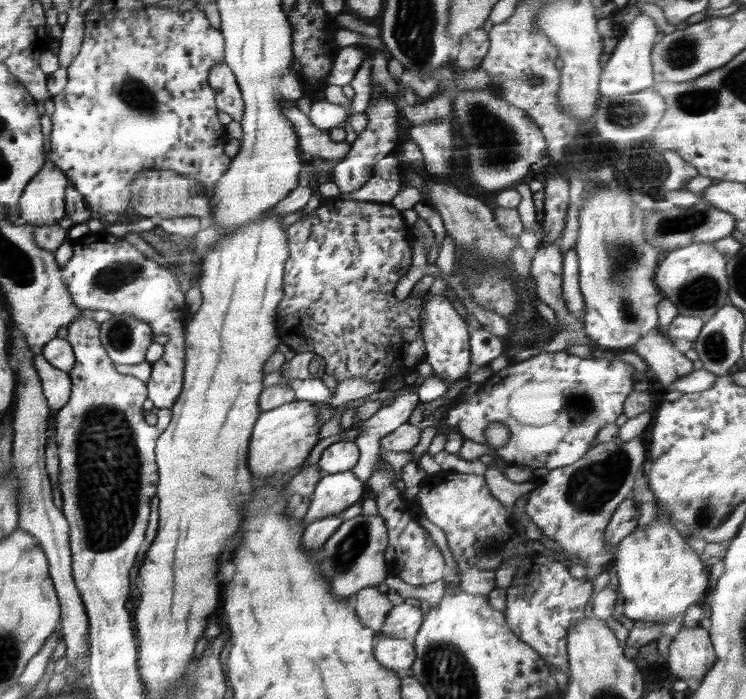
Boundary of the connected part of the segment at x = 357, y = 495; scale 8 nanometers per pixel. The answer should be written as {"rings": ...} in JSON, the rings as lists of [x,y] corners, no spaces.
{"rings":[[[351,470],[325,474],[314,490],[301,524],[306,526],[327,516],[341,514],[352,504],[360,502],[362,494],[364,484]]]}

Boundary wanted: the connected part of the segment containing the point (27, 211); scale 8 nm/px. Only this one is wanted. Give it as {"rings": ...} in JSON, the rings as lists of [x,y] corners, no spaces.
{"rings":[[[47,158],[45,168],[26,187],[21,198],[24,223],[40,226],[59,224],[64,218],[64,192],[69,177]]]}

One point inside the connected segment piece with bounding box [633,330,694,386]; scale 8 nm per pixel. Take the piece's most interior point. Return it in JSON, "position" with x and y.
{"position":[668,365]}

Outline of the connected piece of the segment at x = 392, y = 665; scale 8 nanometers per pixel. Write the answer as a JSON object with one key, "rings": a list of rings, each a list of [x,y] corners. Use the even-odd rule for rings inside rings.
{"rings":[[[378,634],[373,654],[377,661],[388,670],[402,670],[413,666],[417,658],[416,647],[406,638],[390,638]]]}

